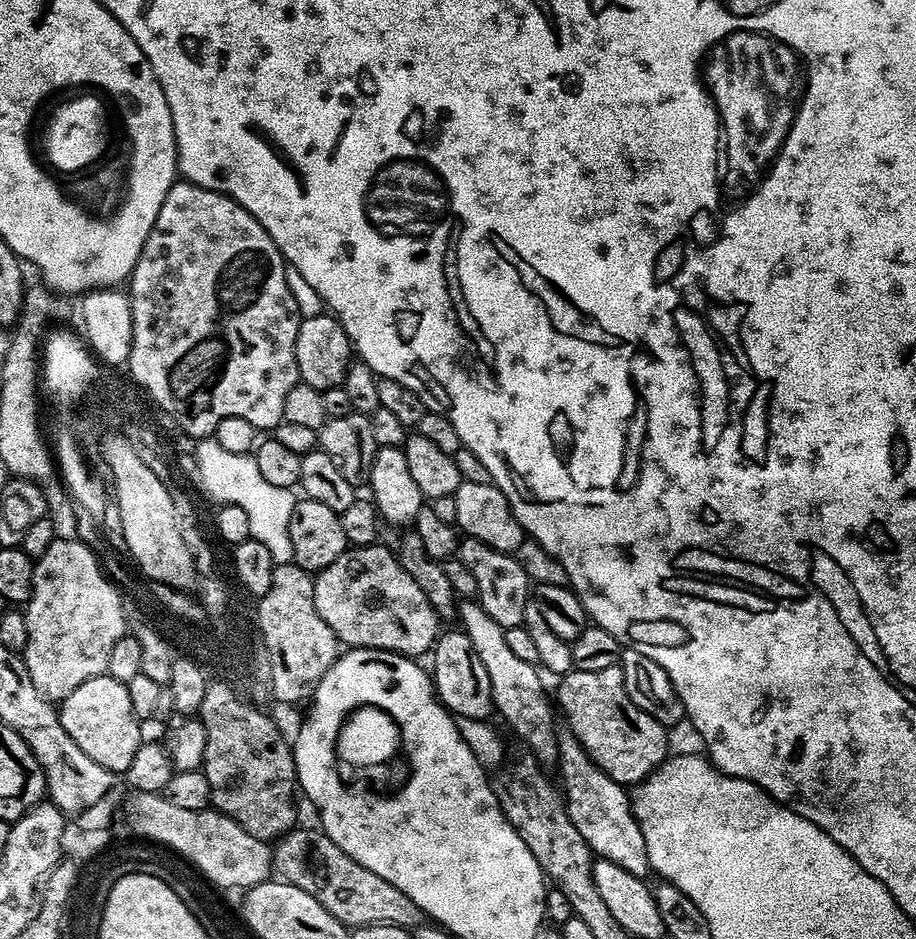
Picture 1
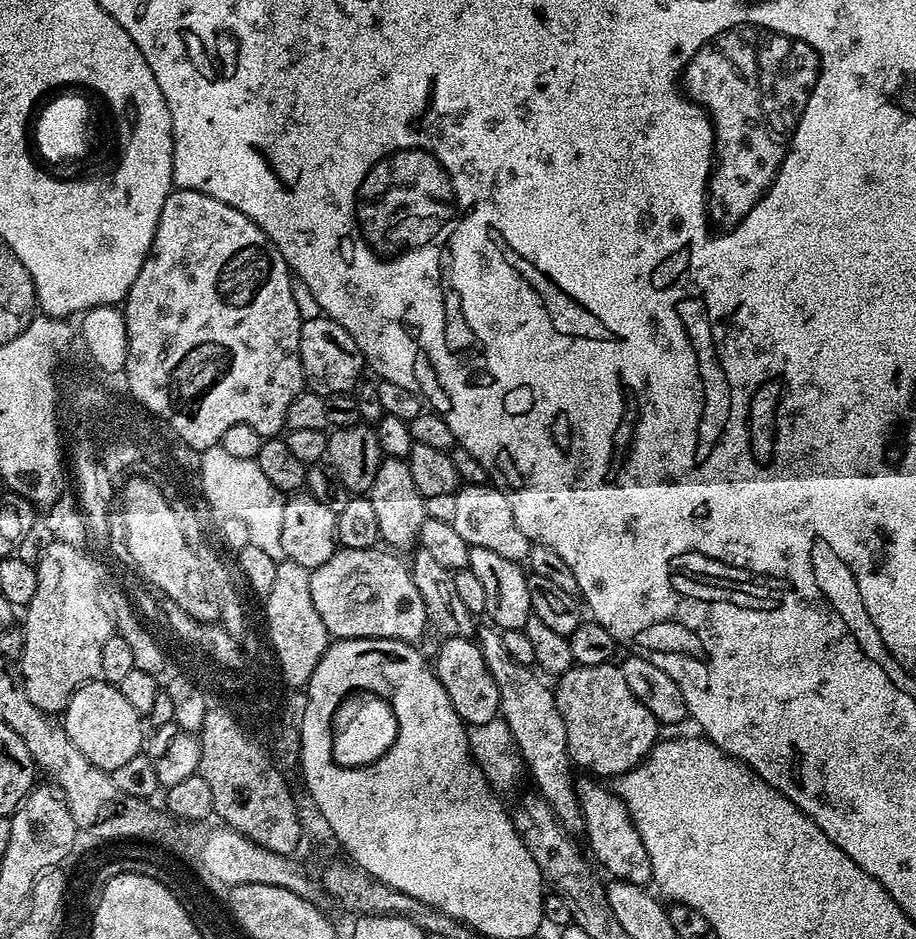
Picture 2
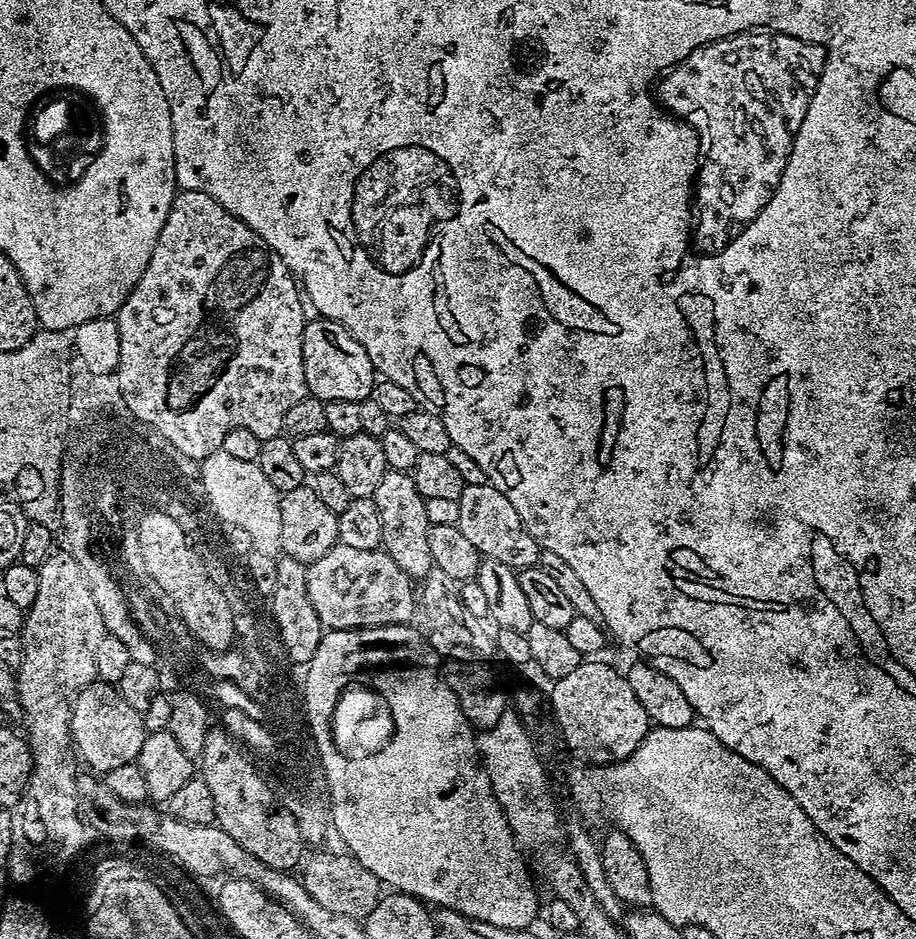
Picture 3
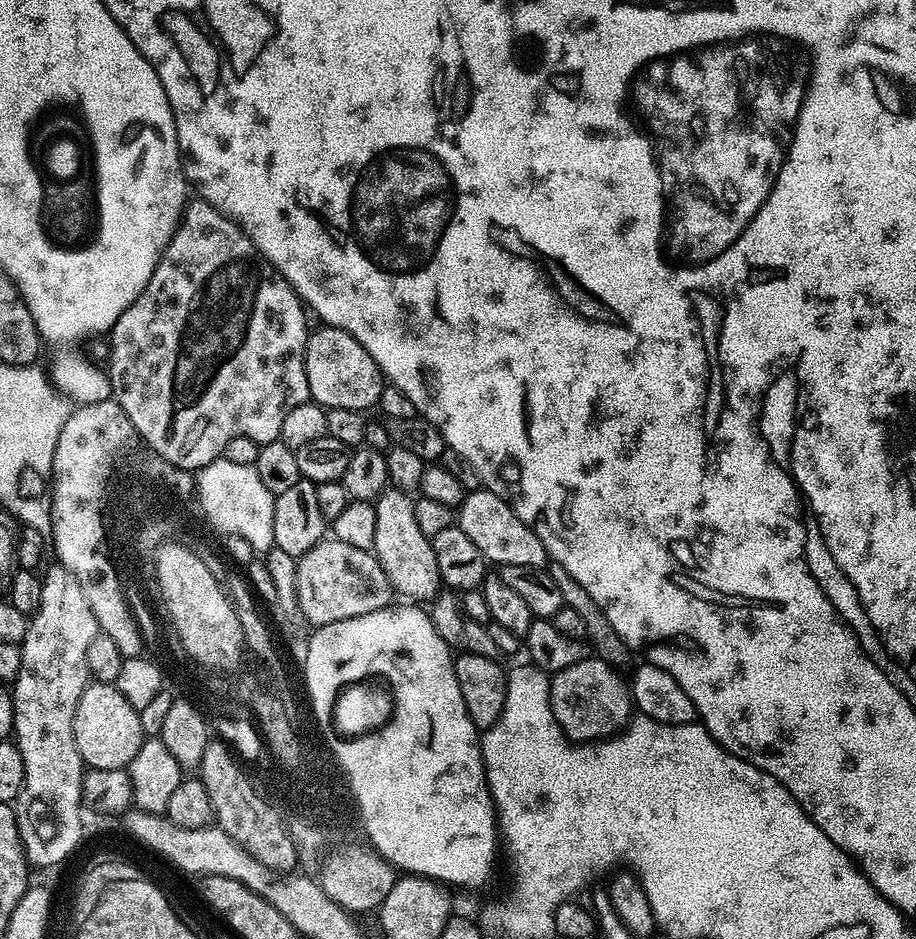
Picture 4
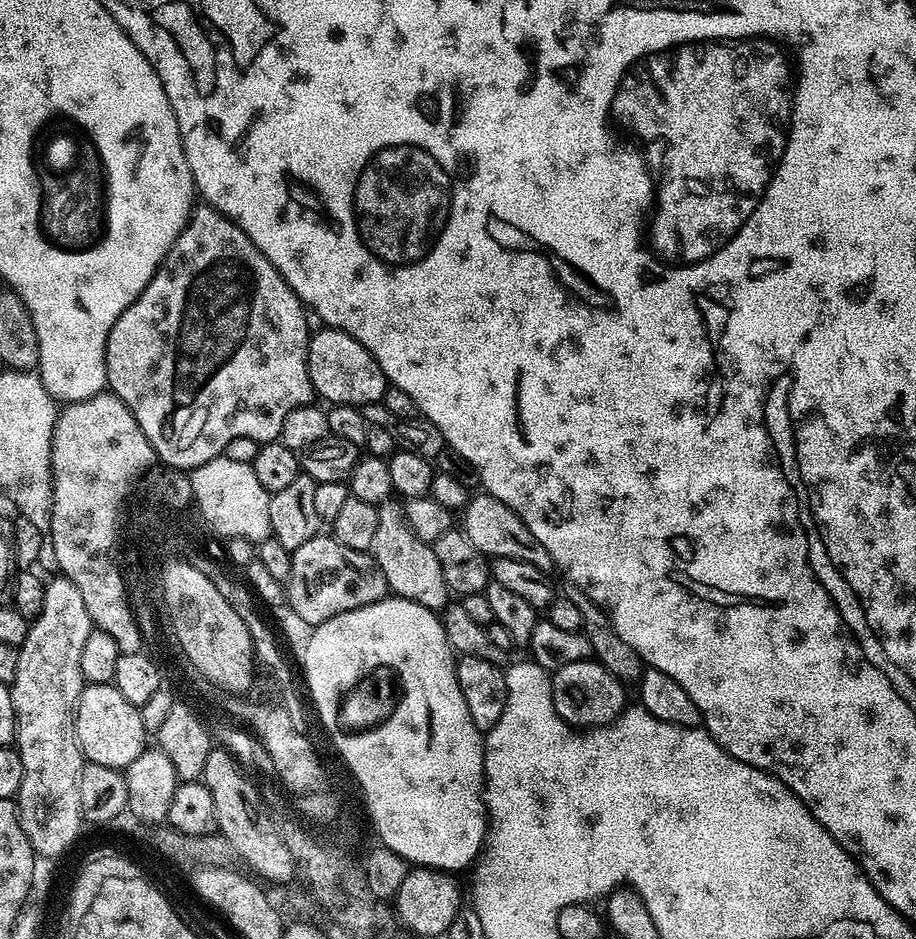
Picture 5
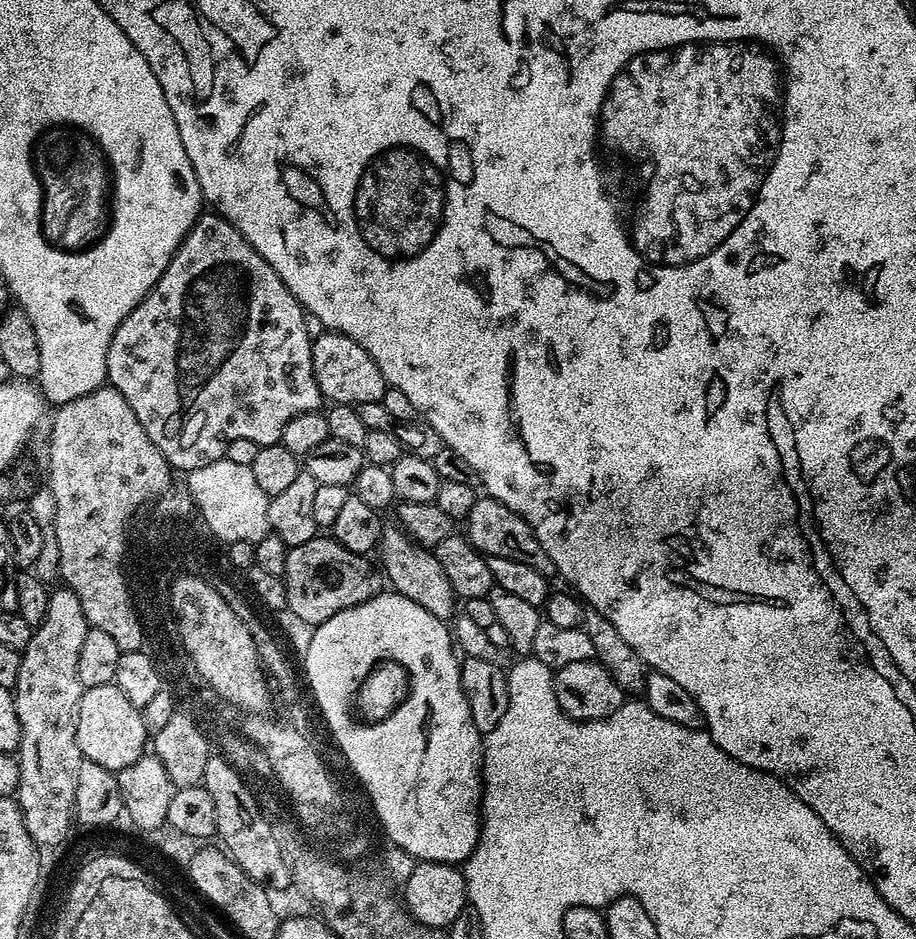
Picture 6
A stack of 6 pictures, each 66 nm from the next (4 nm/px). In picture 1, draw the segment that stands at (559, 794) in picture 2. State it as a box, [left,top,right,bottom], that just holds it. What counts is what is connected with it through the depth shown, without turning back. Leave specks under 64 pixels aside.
[456,599,560,768]

